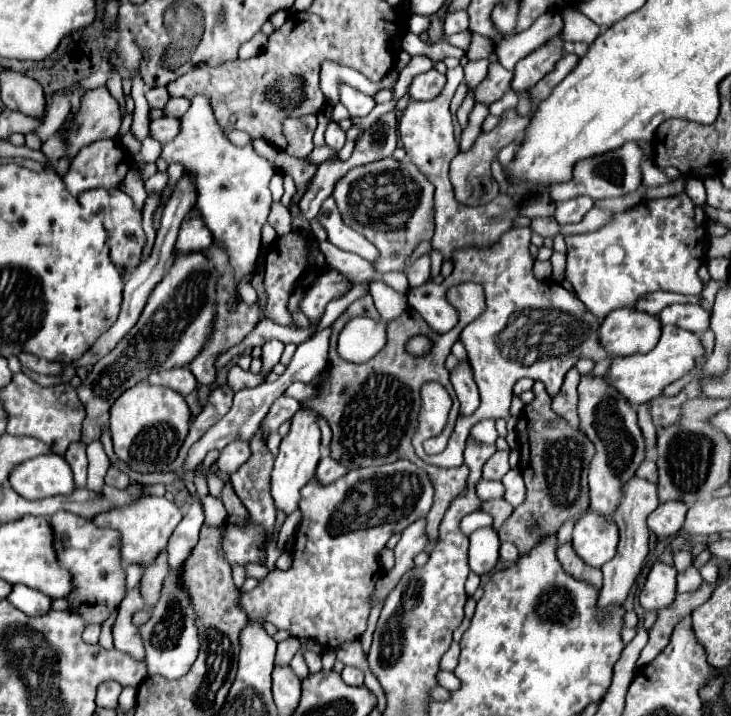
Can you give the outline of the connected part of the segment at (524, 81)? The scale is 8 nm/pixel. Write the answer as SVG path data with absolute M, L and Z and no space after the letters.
M554 37L552 43L546 43L538 51L530 53L522 61L516 63L514 67L514 79L510 83L512 91L522 93L534 87L546 73L550 73L556 65L556 61L562 57L562 41L560 37Z

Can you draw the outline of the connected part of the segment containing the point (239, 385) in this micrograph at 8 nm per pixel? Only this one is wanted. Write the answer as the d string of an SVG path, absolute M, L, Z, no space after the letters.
M234 365L228 373L228 383L230 383L232 391L240 391L240 389L246 389L246 387L256 387L262 381L264 381L264 375L254 375L250 371L240 369L238 365Z

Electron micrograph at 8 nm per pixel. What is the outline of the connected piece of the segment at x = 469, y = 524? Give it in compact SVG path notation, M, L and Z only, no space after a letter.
M468 513L462 521L460 521L460 531L464 535L470 535L472 531L476 531L478 527L488 527L492 525L492 517L488 517L488 513Z

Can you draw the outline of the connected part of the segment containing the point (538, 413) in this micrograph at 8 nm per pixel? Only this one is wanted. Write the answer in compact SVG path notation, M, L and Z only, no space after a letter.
M536 381L532 387L534 399L518 417L518 449L520 471L526 483L526 499L500 527L500 541L510 541L520 549L520 555L536 547L538 535L546 537L560 529L560 525L576 517L580 519L588 507L588 465L594 455L594 445L584 433L574 431L566 419L556 415L550 407L544 383Z

